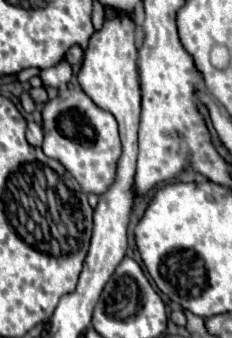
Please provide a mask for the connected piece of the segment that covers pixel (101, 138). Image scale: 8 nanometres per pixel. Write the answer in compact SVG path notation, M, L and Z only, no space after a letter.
M62 88L56 98L44 104L42 120L44 120L42 152L62 162L62 166L84 188L84 192L104 194L114 180L116 162L122 152L118 138L118 124L114 116L98 108L82 90L76 92L70 88Z

